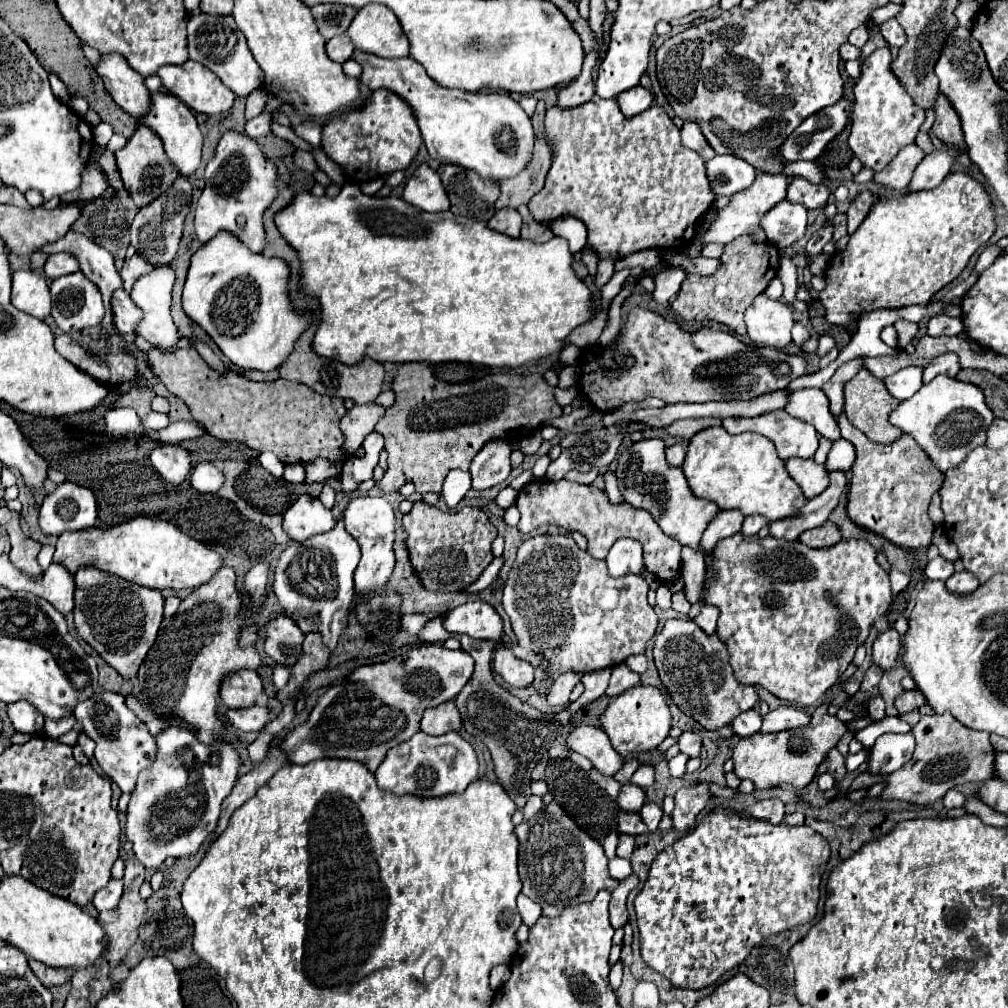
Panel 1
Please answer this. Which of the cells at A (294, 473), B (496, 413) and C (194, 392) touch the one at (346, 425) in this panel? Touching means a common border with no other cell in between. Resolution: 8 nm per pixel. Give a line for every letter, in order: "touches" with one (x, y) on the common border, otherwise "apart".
A: apart
B: touches (380, 419)
C: touches (341, 432)

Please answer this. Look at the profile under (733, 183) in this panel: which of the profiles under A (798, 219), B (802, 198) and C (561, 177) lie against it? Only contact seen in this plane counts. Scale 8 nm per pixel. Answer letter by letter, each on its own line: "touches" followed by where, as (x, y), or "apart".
A: apart
B: apart
C: touches (709, 180)

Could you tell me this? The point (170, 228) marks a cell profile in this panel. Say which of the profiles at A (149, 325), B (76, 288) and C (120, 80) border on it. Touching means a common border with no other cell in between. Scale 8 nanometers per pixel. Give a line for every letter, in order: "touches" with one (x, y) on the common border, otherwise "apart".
A: touches (162, 266)
B: apart
C: apart

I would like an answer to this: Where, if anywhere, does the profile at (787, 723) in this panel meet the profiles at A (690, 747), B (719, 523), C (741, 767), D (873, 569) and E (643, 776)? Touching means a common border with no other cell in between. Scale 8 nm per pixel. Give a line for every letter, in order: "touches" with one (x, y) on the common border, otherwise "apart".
A: apart
B: apart
C: touches (787, 730)
D: touches (794, 705)
E: apart

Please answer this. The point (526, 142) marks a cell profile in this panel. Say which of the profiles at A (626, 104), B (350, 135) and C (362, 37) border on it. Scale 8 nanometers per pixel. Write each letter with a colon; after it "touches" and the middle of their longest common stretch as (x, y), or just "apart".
A: apart
B: touches (409, 105)
C: touches (379, 56)

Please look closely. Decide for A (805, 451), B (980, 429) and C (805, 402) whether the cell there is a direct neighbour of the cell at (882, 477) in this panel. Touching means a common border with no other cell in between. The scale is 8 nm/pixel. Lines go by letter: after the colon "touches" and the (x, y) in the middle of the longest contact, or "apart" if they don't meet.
A: apart
B: touches (923, 451)
C: touches (839, 426)

